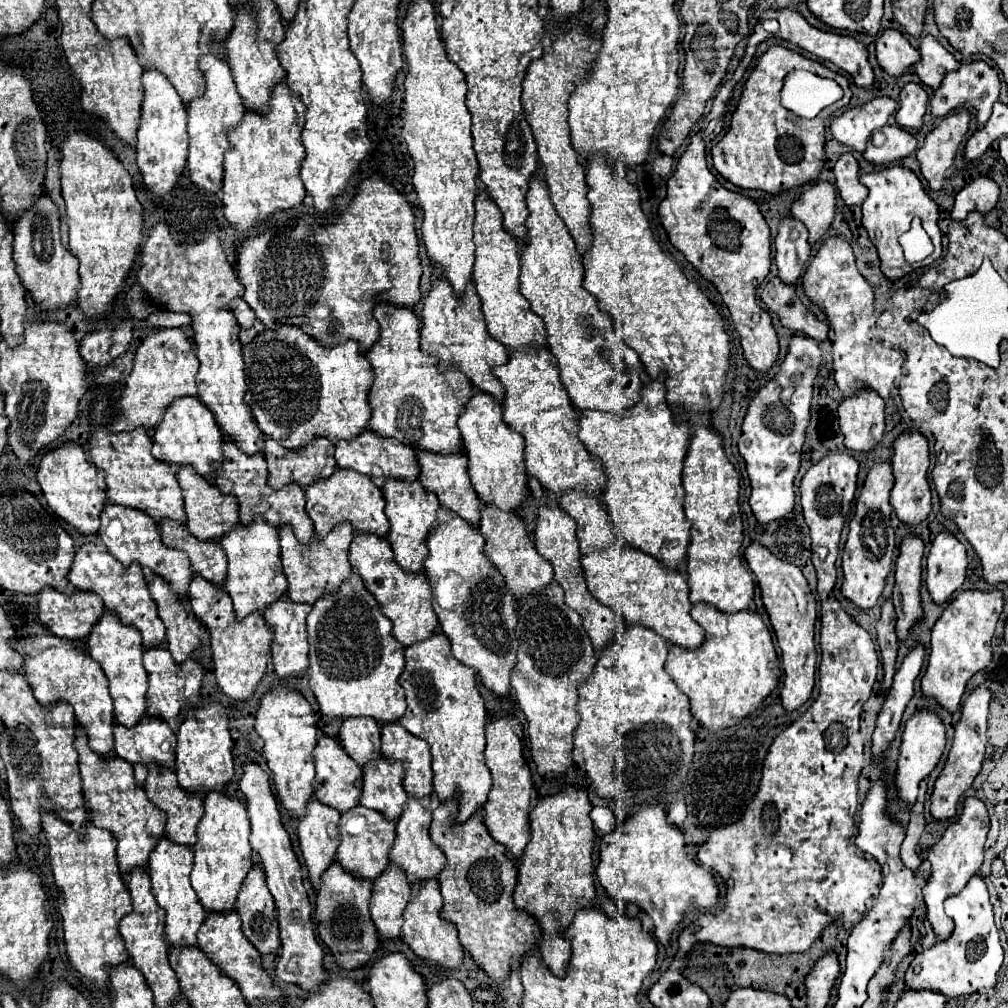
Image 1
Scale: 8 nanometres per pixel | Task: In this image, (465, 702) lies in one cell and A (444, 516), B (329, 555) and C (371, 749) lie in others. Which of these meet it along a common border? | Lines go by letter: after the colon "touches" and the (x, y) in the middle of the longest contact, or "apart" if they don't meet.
A: touches (457, 658)
B: apart
C: apart

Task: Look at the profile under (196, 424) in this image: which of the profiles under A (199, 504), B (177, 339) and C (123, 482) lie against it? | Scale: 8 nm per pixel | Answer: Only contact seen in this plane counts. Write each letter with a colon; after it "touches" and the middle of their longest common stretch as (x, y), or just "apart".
A: touches (198, 473)
B: touches (169, 405)
C: touches (159, 459)

